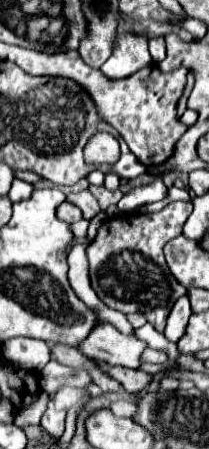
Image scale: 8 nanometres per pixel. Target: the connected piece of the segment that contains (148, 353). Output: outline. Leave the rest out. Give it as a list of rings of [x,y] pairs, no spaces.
[[[146,349],[141,358],[144,363],[164,364],[168,362],[166,354],[162,354],[162,352],[153,349]]]

